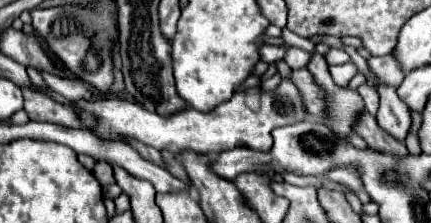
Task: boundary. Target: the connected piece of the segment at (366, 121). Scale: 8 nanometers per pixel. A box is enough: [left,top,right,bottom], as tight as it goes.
[355,111,407,157]

